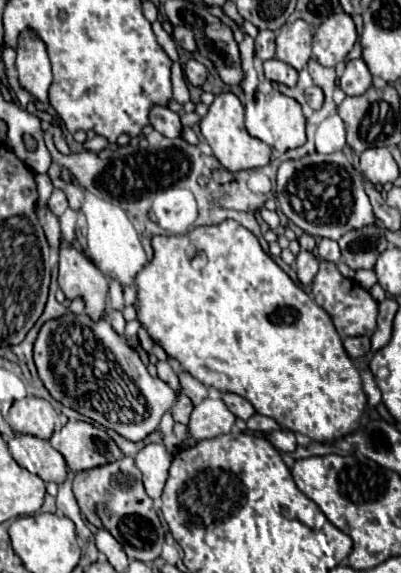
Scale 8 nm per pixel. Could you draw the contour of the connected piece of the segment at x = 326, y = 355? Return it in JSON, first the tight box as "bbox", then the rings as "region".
{"bbox":[134,219,366,441],"region":[[[226,219],[218,225],[202,225],[196,227],[184,235],[154,235],[152,237],[152,249],[154,249],[154,257],[142,267],[142,271],[138,271],[138,275],[134,277],[134,283],[138,287],[138,299],[136,299],[136,313],[138,313],[138,321],[140,325],[148,331],[150,339],[156,341],[168,357],[176,359],[182,369],[186,373],[190,373],[194,379],[198,379],[202,385],[206,387],[214,387],[220,393],[236,393],[244,399],[248,399],[254,409],[260,415],[272,417],[274,421],[280,423],[280,427],[290,429],[292,433],[300,433],[310,437],[312,441],[334,441],[334,439],[342,439],[344,435],[352,433],[358,427],[360,415],[364,411],[366,405],[366,395],[362,391],[362,379],[360,373],[356,371],[354,363],[350,361],[350,357],[346,355],[344,347],[342,347],[342,339],[336,333],[336,327],[330,319],[330,315],[318,307],[274,261],[272,257],[260,247],[258,239],[240,223]]]}

